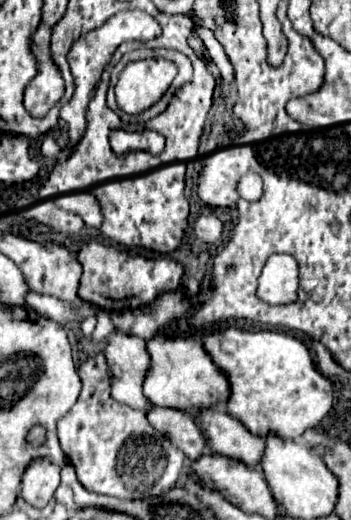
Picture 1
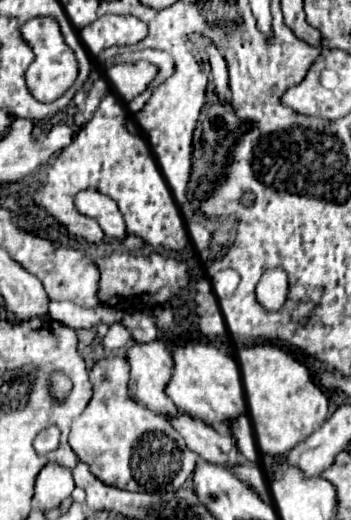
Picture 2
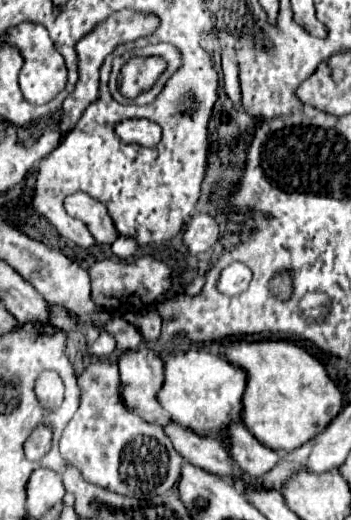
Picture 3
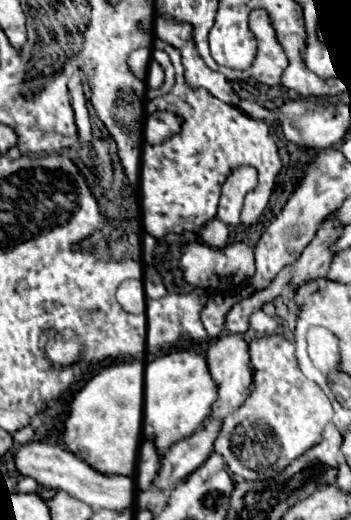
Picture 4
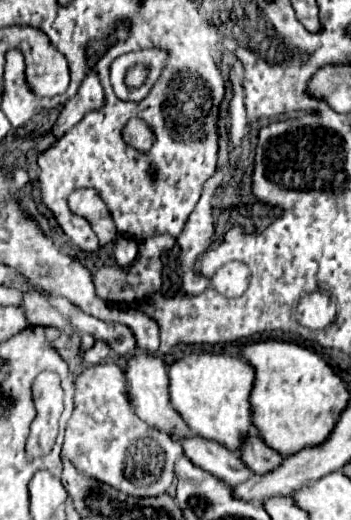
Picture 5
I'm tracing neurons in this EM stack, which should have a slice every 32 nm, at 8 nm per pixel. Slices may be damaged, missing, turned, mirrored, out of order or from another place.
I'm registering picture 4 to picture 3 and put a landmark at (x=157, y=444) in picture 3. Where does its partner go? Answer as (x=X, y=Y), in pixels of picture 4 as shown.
(x=236, y=430)

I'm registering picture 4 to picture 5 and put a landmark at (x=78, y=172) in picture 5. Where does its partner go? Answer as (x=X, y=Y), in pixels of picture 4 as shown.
(x=235, y=147)

